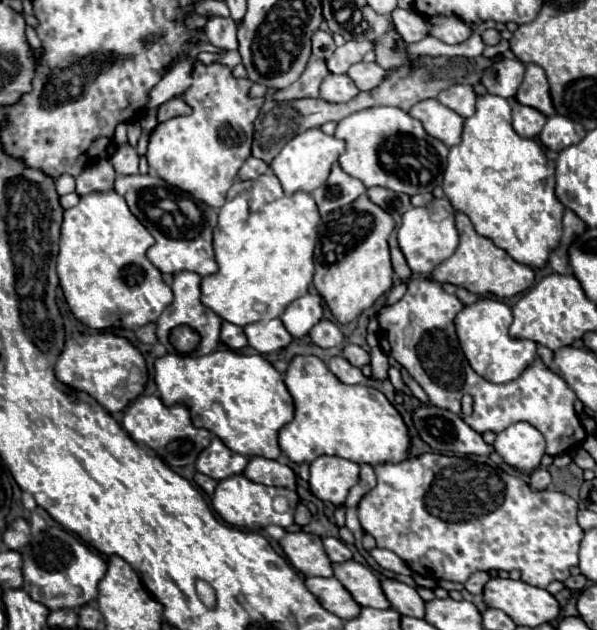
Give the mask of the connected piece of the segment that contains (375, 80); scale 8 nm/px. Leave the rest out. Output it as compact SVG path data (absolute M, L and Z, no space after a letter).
M359 61L359 63L355 63L355 65L349 67L347 75L355 81L355 85L357 85L361 91L369 91L371 87L377 87L377 85L383 81L385 69L379 67L377 63Z

